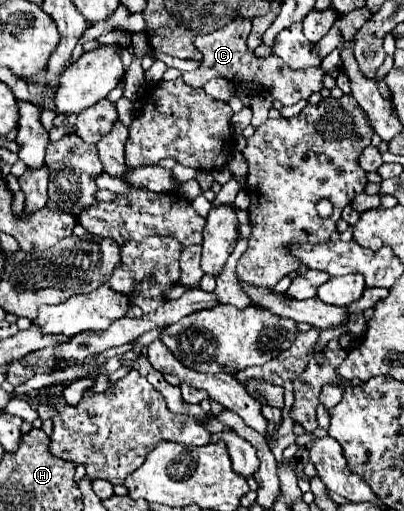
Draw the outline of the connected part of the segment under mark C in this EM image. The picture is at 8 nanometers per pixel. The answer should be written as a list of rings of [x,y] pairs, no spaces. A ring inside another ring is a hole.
[[[237,17],[225,29],[219,29],[215,33],[207,33],[207,35],[199,35],[195,39],[195,47],[203,53],[201,67],[197,71],[183,73],[181,75],[183,81],[187,85],[191,85],[191,87],[203,87],[213,77],[225,77],[225,79],[232,82],[236,87],[256,88],[257,85],[263,90],[269,89],[269,93],[273,95],[273,99],[279,99],[283,105],[295,105],[299,99],[307,99],[311,93],[323,89],[323,71],[319,71],[319,69],[293,71],[277,55],[269,55],[265,59],[255,57],[245,47],[245,39],[247,39],[251,28],[251,19]]]

